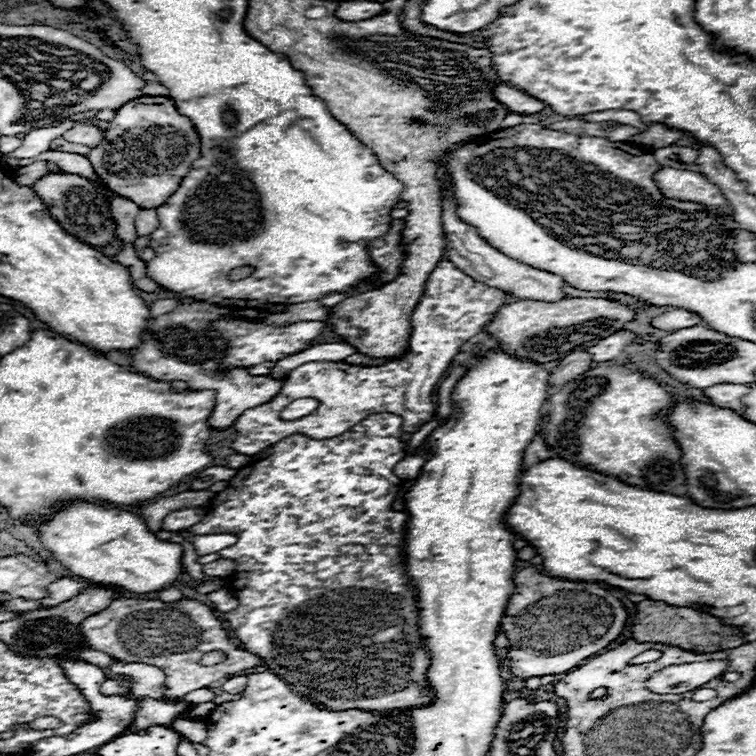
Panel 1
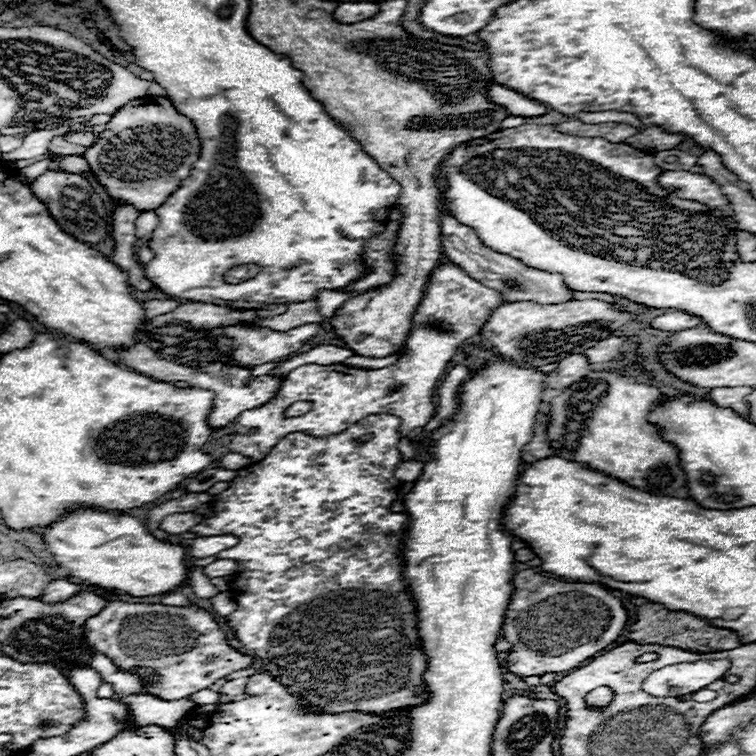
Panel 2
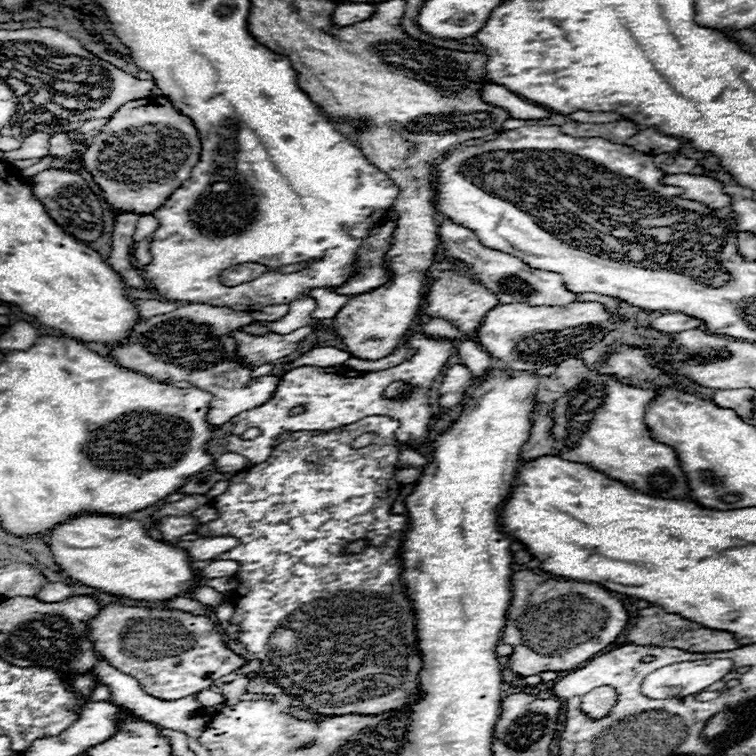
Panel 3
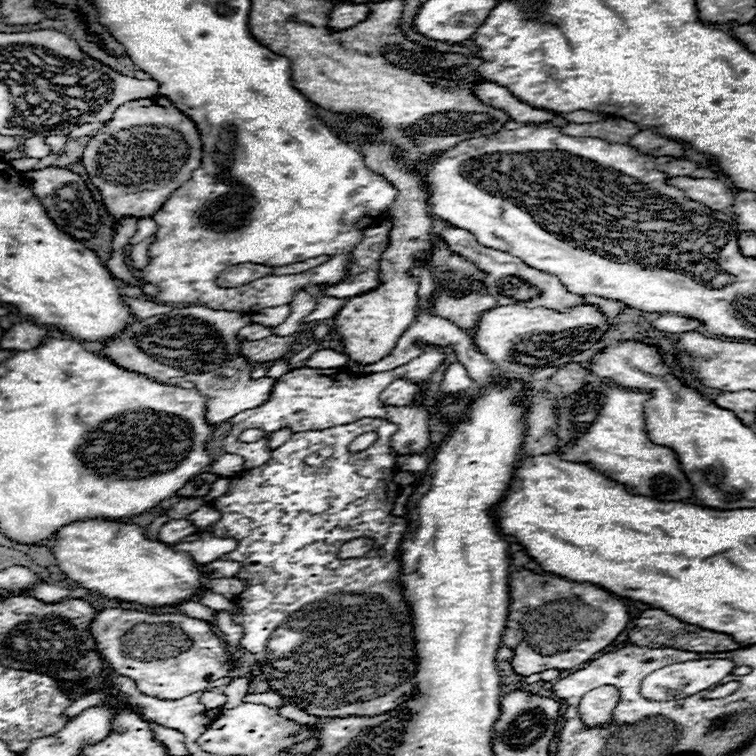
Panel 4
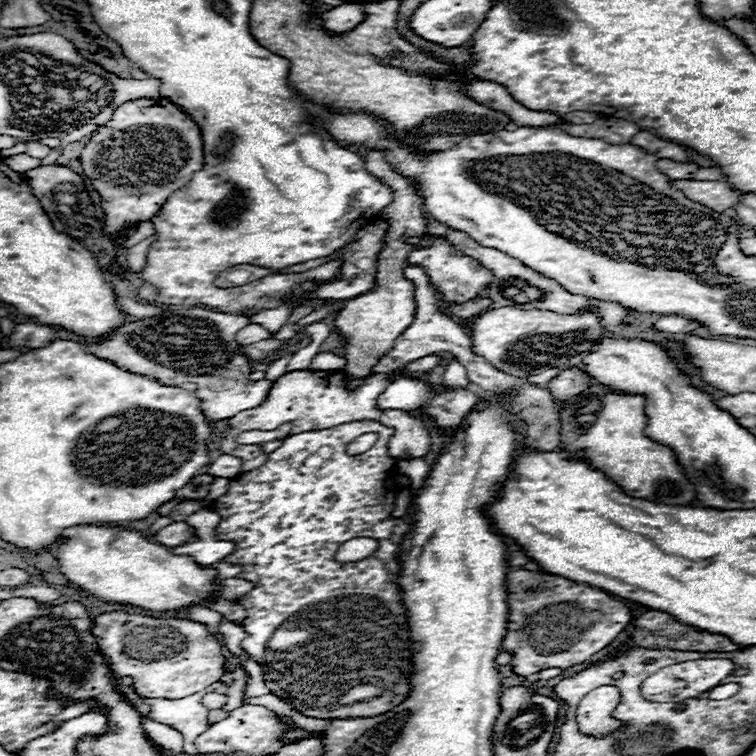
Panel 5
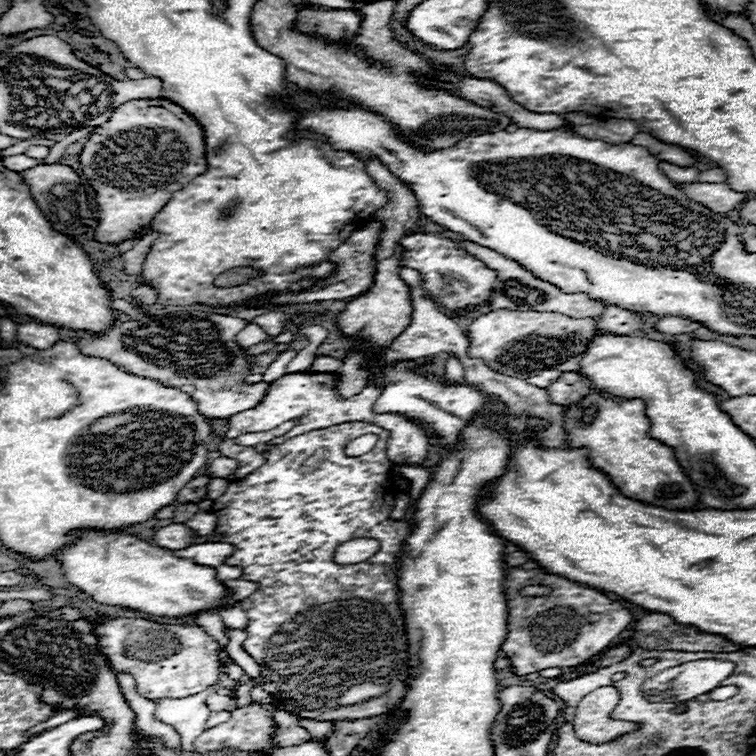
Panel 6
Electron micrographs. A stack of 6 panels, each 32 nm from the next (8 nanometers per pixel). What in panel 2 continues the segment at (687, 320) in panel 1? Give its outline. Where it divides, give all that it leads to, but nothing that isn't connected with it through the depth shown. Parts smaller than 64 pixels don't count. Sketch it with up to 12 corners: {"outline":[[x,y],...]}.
{"outline":[[680,310],[652,320],[664,332],[700,326],[700,318]]}

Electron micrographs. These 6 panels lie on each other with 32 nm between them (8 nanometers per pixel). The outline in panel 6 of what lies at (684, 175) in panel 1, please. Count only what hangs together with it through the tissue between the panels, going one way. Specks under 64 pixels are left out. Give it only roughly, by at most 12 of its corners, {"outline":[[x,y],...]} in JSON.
{"outline":[[676,184],[698,204],[728,214],[746,194],[728,184]]}

